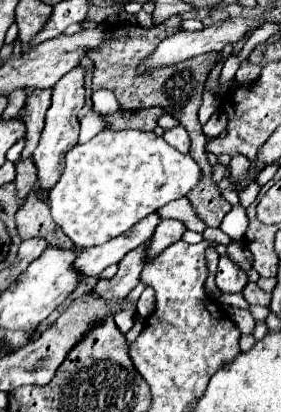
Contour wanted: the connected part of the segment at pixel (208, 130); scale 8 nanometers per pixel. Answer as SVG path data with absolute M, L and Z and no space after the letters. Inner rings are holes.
M221 111L213 113L211 119L203 125L203 133L207 137L217 137L221 131L225 131L225 115Z

